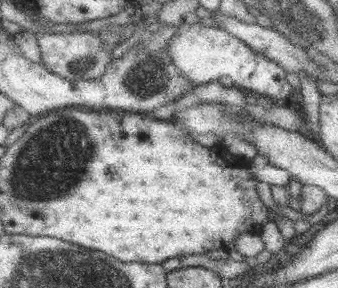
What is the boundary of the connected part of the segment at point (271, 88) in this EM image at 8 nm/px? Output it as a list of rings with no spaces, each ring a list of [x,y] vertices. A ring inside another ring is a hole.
[[[183,24],[180,26],[180,30],[178,30],[178,35],[168,43],[166,51],[172,53],[172,60],[176,61],[176,67],[179,67],[181,73],[186,75],[188,79],[191,79],[193,85],[196,86],[216,81],[225,75],[230,77],[237,87],[248,92],[270,96],[279,102],[288,97],[292,90],[296,90],[295,87],[288,83],[288,79],[286,79],[286,72],[288,71],[284,67],[276,63],[276,61],[268,59],[266,56],[256,54],[248,44],[236,38],[230,31],[224,31],[217,27],[204,27],[201,24]]]

